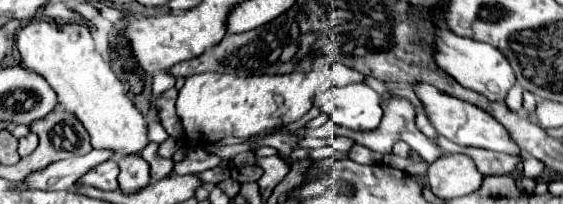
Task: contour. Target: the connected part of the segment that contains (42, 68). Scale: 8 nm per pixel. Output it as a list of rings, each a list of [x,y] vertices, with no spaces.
[[[30,21],[26,27],[22,27],[16,33],[16,47],[22,55],[24,65],[30,67],[32,71],[36,71],[38,75],[42,75],[50,83],[50,87],[58,95],[58,103],[66,111],[74,113],[84,123],[86,131],[92,137],[94,149],[114,149],[118,157],[128,155],[128,153],[140,153],[144,149],[144,145],[148,141],[146,139],[146,119],[134,107],[134,103],[128,99],[124,85],[112,73],[110,63],[106,63],[104,57],[100,53],[96,53],[90,31],[84,25],[78,25],[78,23],[56,25],[54,21]]]

